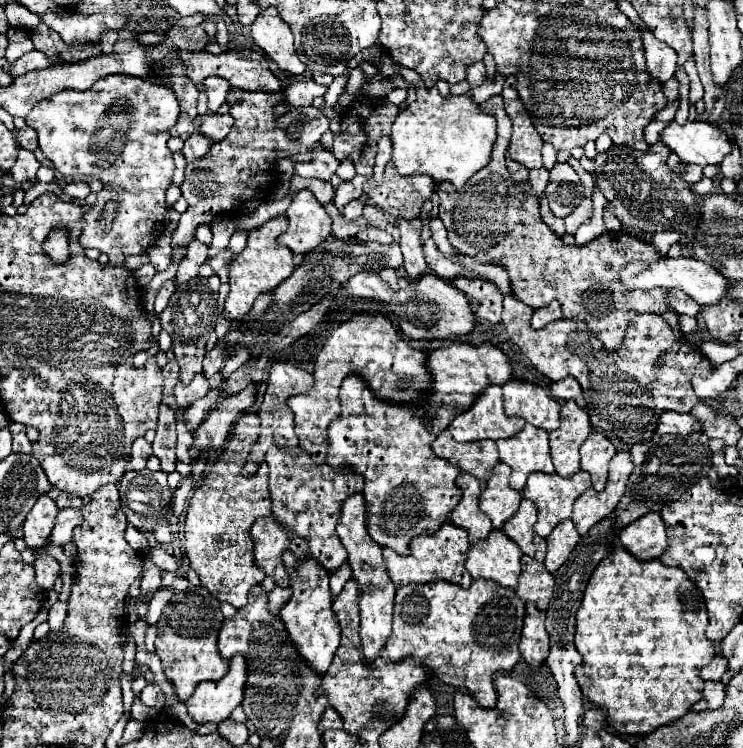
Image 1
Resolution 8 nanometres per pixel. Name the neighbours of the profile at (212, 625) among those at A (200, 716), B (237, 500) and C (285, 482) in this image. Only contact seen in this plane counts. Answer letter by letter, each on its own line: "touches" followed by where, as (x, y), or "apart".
A: touches (209, 680)
B: touches (211, 593)
C: apart

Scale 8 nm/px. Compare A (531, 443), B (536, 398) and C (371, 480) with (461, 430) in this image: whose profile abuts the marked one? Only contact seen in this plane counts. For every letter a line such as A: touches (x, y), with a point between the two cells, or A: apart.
A: touches (512, 435)
B: touches (504, 407)
C: touches (473, 400)

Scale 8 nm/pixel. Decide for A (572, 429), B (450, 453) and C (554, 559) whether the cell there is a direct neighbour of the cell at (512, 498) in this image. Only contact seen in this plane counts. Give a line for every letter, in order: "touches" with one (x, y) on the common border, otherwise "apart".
A: apart
B: touches (491, 471)
C: apart

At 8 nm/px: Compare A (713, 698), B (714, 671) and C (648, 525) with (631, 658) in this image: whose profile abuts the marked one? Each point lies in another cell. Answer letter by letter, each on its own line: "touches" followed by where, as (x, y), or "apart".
A: touches (701, 690)
B: touches (705, 666)
C: touches (634, 553)

